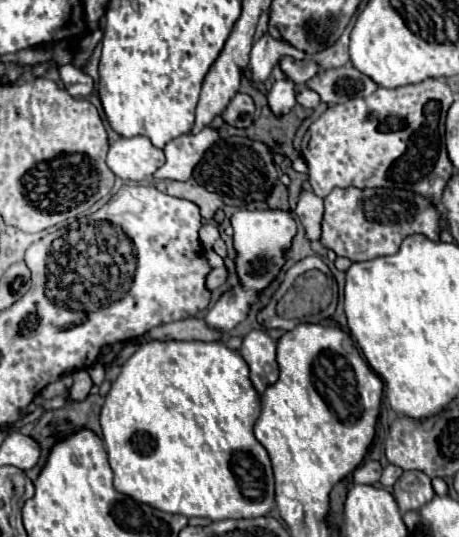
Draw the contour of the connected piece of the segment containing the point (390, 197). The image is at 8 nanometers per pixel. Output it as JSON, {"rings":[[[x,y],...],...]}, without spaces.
{"rings":[[[333,189],[325,197],[325,217],[321,243],[337,255],[351,261],[367,261],[381,255],[393,255],[405,237],[421,233],[439,239],[441,211],[425,197],[405,189]]]}

